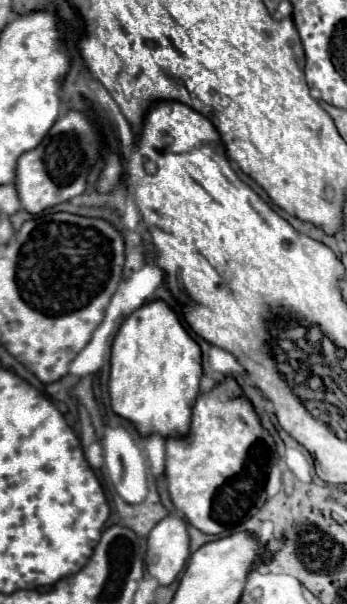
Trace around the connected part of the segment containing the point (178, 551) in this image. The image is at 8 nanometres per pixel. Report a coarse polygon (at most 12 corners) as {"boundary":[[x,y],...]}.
{"boundary":[[164,517],[148,535],[146,569],[170,585],[190,555],[186,521]]}

